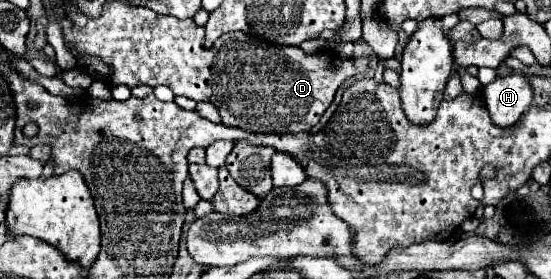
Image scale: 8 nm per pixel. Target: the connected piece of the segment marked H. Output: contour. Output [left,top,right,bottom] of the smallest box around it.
[483,71,533,129]

